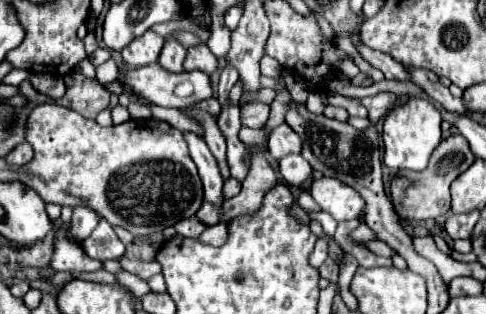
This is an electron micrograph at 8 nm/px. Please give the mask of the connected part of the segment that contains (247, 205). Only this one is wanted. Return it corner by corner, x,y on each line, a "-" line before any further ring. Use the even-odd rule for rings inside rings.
257,146
257,154
253,154
253,158
251,158
251,170
249,170
247,178
243,180
241,192
235,198
229,198
223,202
221,222
229,222
229,216
253,212
261,204
265,190
269,190
275,182
277,182
277,176
271,168
267,156
263,156

